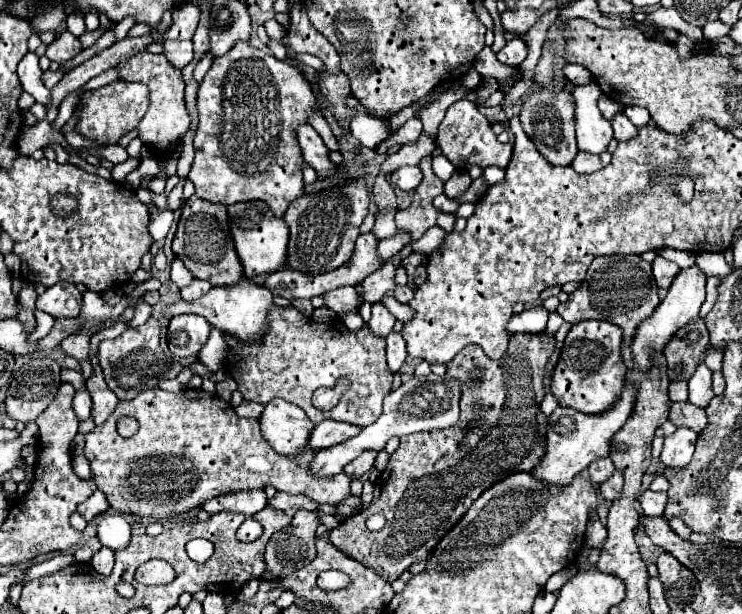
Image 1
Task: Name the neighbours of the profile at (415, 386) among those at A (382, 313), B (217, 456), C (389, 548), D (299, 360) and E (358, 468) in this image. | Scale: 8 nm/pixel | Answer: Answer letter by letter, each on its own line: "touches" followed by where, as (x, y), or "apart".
A: apart
B: touches (318, 475)
C: touches (447, 426)
D: touches (381, 412)
E: touches (358, 455)

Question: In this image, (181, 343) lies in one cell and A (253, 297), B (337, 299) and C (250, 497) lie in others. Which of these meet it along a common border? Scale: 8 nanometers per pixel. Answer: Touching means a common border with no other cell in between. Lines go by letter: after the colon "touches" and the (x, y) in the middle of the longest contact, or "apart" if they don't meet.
A: touches (196, 314)
B: apart
C: apart

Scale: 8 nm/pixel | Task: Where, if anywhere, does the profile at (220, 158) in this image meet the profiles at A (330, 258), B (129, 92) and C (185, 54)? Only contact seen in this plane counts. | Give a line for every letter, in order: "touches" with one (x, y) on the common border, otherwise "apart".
A: touches (290, 203)
B: apart
C: apart

